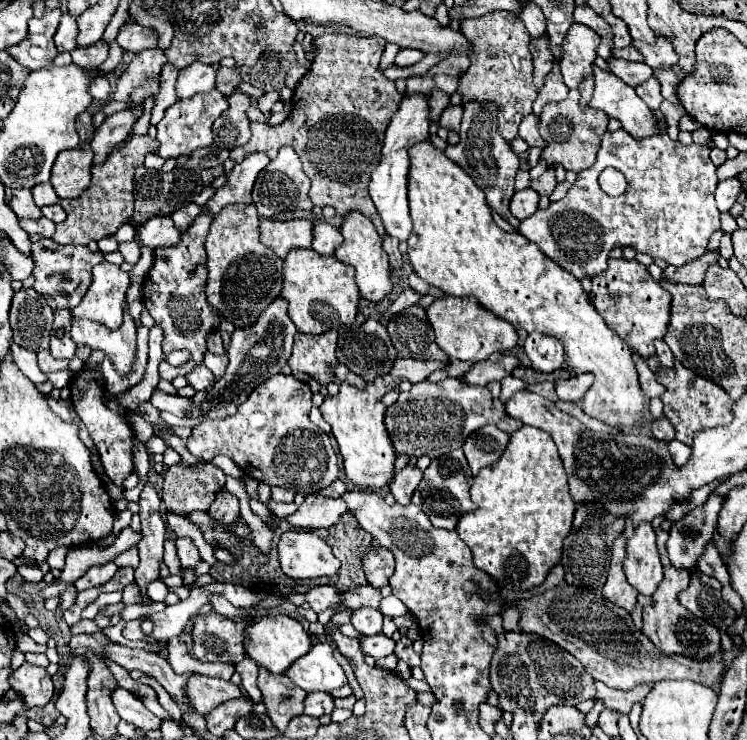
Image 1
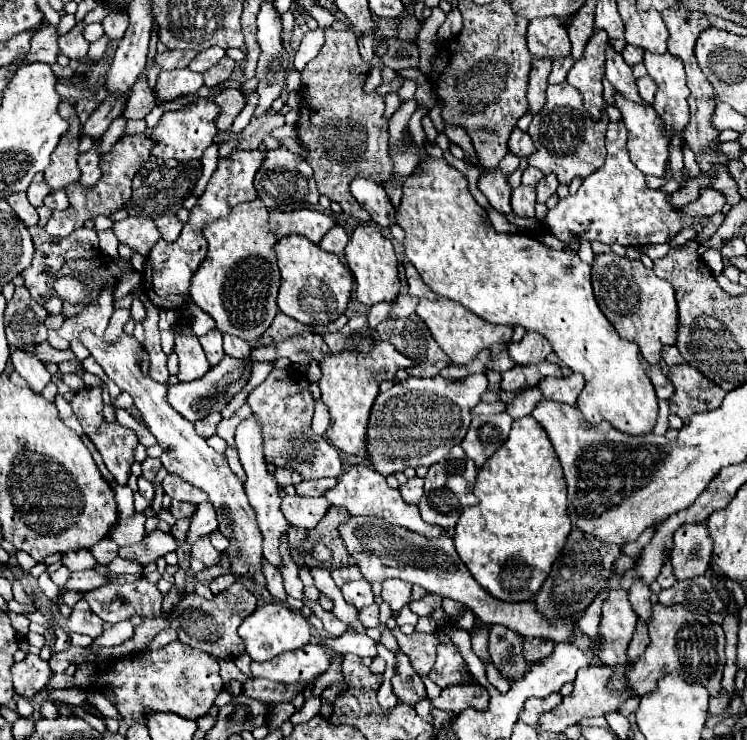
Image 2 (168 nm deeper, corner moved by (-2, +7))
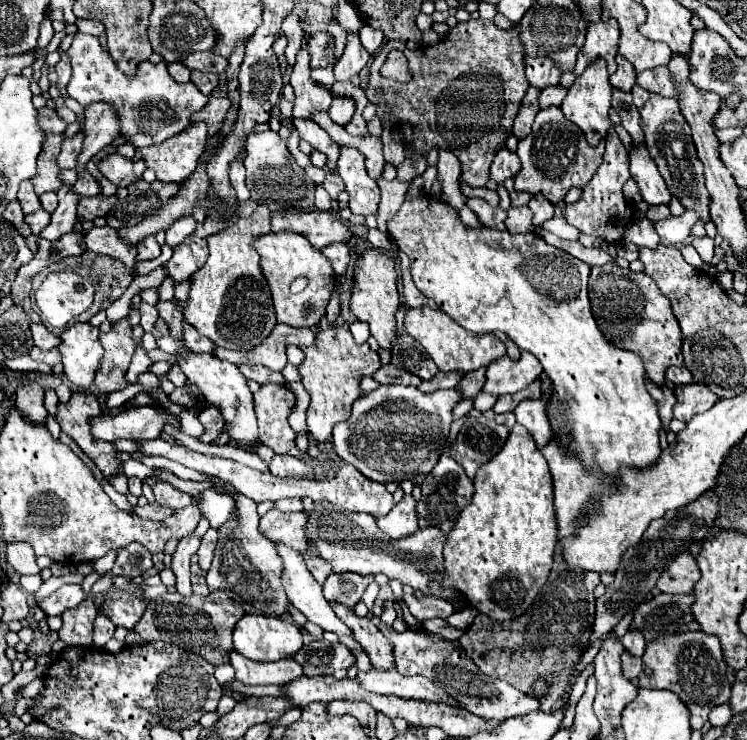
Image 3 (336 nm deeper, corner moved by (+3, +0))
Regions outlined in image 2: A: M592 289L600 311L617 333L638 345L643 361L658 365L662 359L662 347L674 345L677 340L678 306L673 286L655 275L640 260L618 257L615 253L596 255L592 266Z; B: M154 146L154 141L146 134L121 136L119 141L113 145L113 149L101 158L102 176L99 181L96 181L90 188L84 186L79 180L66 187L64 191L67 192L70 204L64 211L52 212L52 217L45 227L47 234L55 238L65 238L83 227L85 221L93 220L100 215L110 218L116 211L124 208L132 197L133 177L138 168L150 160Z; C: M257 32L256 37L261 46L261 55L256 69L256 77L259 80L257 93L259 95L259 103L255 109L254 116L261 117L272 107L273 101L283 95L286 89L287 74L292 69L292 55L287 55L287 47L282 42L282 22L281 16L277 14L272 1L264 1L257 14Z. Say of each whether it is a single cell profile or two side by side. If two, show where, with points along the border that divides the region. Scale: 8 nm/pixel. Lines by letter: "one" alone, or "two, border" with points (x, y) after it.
A: one
B: one
C: one

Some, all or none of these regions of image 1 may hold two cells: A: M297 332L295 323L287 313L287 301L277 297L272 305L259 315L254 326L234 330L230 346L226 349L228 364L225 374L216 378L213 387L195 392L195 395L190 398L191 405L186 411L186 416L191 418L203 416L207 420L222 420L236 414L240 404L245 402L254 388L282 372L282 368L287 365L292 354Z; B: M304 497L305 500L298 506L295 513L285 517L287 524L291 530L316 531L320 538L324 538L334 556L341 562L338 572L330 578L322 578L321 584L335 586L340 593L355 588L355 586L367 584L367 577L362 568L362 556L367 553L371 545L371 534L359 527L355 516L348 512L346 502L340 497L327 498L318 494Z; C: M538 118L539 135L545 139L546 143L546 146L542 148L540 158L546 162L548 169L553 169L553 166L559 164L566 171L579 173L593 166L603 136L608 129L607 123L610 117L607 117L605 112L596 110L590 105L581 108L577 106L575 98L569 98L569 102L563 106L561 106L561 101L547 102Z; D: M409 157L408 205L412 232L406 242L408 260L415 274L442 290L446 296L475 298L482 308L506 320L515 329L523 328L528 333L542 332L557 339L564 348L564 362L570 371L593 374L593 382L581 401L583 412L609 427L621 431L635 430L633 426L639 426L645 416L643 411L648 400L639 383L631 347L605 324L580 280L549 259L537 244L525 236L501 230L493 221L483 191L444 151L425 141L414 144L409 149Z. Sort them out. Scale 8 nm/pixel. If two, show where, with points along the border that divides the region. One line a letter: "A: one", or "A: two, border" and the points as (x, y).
A: one
B: two, border (347, 512), (334, 524), (321, 528), (317, 532)
C: one
D: one

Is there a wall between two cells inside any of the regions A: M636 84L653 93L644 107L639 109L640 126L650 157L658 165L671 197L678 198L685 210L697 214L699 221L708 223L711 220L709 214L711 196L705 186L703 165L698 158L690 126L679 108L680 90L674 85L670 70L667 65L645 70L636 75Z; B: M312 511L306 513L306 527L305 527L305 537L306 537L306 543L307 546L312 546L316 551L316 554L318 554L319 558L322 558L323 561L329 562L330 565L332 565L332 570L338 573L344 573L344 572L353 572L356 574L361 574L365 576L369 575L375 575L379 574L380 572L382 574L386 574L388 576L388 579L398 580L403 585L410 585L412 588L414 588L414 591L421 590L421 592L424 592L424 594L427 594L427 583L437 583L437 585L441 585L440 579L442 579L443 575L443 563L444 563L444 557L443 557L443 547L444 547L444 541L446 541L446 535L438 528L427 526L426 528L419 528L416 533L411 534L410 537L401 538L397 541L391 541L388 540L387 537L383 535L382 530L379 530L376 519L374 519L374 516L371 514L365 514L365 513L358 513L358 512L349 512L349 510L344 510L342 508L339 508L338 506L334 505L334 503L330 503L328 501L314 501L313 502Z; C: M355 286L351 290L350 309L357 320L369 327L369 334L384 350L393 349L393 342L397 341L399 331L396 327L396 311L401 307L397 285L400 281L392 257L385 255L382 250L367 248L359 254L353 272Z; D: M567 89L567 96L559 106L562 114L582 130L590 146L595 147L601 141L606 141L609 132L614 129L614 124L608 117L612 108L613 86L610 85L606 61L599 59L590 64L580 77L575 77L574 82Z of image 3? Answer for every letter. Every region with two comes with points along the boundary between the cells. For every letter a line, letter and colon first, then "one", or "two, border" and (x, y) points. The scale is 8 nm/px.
A: two, border (653, 93), (660, 93), (663, 96), (673, 96), (679, 99)
B: one
C: one
D: one

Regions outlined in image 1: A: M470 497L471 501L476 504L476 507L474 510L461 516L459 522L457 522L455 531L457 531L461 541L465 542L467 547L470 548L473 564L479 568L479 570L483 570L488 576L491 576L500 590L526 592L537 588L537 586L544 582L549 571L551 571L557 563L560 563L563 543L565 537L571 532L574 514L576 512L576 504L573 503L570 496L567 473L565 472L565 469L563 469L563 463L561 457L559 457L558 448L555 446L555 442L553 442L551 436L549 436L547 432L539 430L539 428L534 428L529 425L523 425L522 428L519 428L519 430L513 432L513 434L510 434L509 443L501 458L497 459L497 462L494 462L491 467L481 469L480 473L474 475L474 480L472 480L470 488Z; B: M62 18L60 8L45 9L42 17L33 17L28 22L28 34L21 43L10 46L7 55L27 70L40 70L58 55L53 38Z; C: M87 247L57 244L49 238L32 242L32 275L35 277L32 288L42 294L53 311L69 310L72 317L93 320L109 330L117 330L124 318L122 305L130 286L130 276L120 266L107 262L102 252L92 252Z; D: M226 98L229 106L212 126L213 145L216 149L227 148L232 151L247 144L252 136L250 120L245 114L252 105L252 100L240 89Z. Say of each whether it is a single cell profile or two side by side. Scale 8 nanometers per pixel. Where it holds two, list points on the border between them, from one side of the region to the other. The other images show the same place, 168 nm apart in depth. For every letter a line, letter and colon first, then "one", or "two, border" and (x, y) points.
A: one
B: one
C: two, border (104, 259), (91, 270), (91, 280), (86, 291), (76, 305), (69, 310)
D: one

